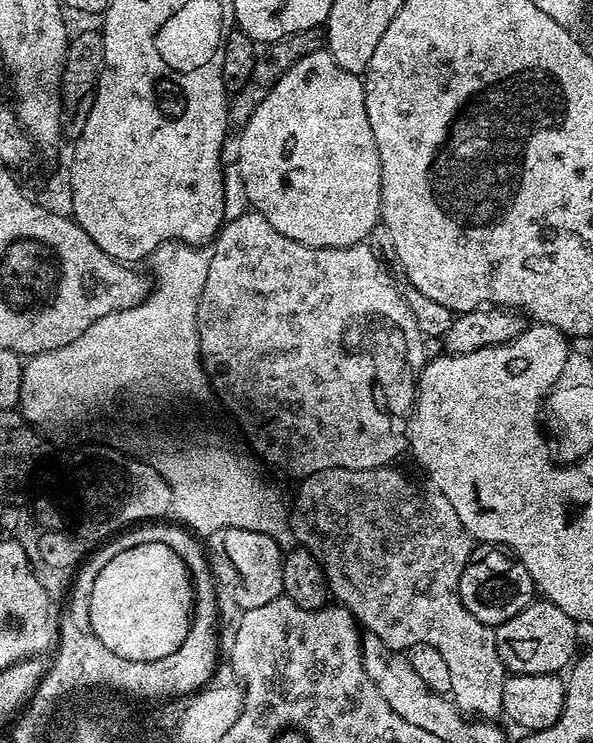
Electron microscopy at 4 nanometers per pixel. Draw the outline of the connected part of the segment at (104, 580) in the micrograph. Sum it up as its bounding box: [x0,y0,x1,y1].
[90,542,192,662]

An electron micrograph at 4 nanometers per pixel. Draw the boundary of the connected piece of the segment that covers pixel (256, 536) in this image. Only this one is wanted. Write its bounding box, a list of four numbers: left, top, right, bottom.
[206,530,285,613]

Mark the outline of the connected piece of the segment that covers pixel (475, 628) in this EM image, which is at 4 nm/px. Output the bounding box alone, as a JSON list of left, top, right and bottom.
[290,466,506,718]

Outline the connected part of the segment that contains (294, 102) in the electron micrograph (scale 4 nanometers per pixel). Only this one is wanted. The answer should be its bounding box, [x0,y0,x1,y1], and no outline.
[234,50,381,248]

